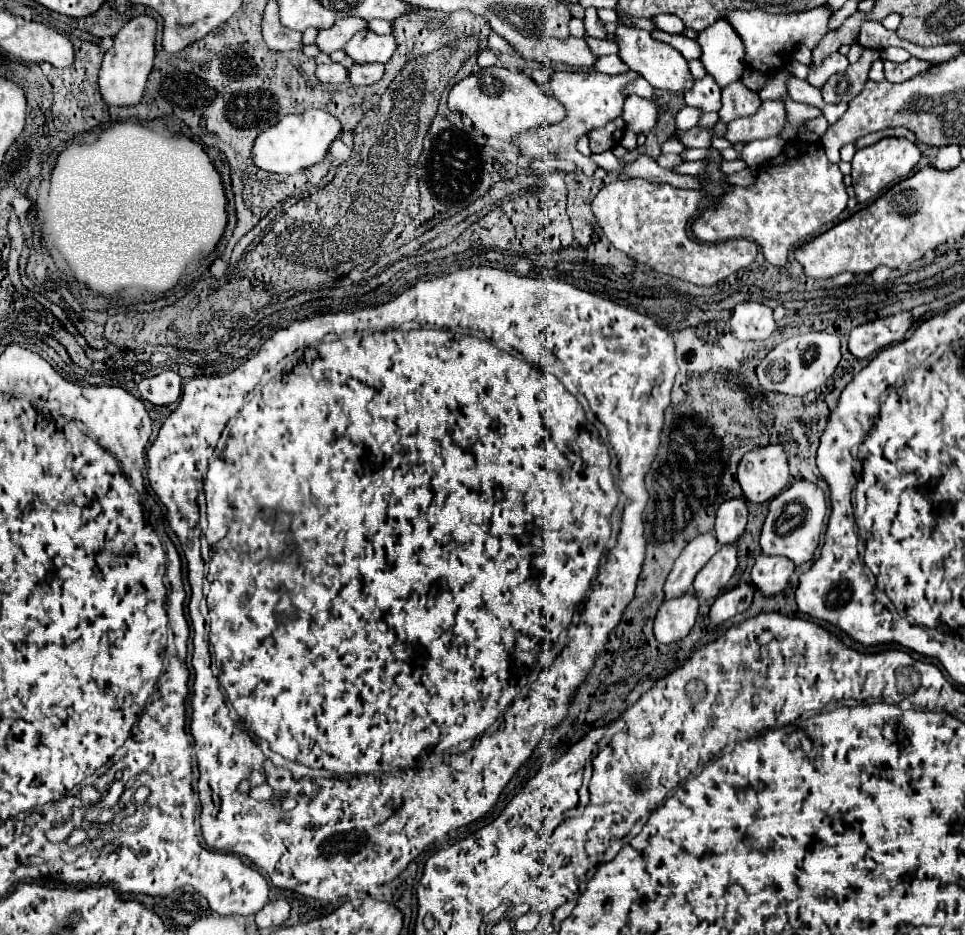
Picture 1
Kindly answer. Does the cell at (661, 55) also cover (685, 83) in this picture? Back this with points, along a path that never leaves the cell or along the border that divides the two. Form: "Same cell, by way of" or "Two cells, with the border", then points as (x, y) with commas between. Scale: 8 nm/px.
Same cell, by way of (668, 71)

